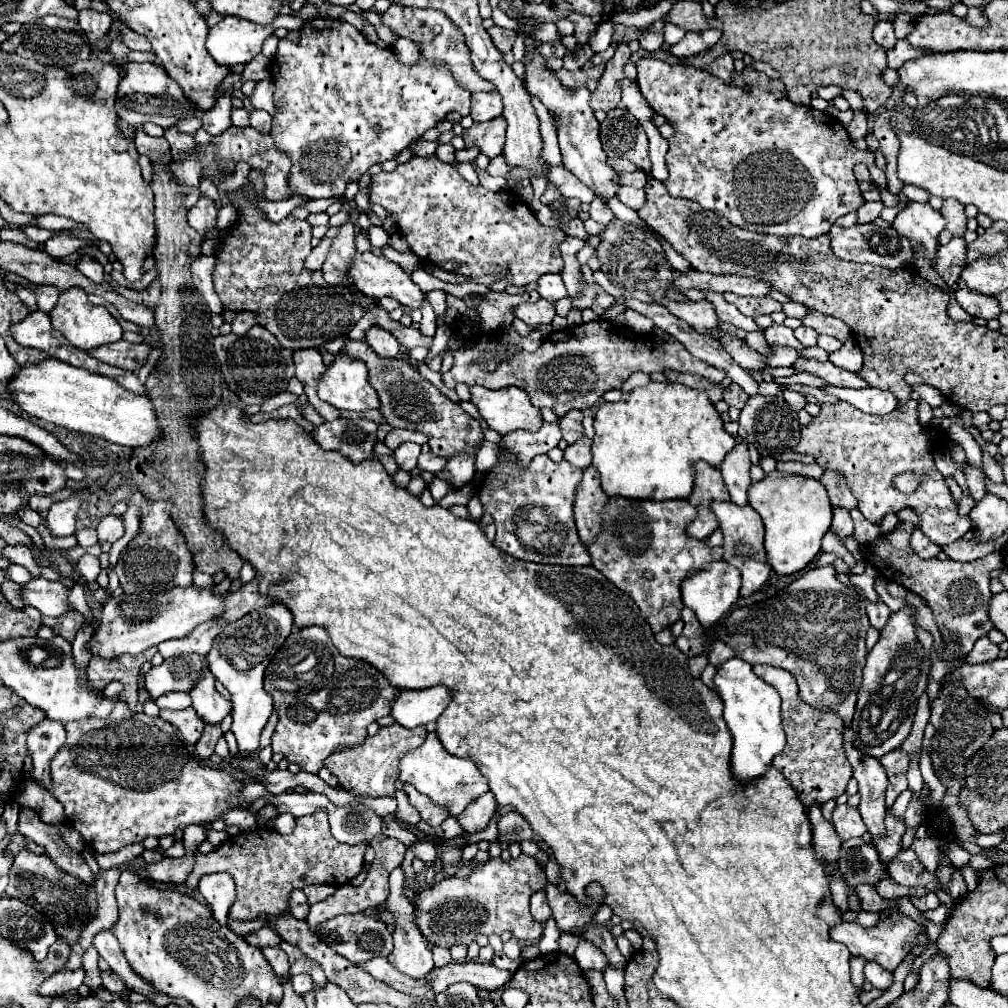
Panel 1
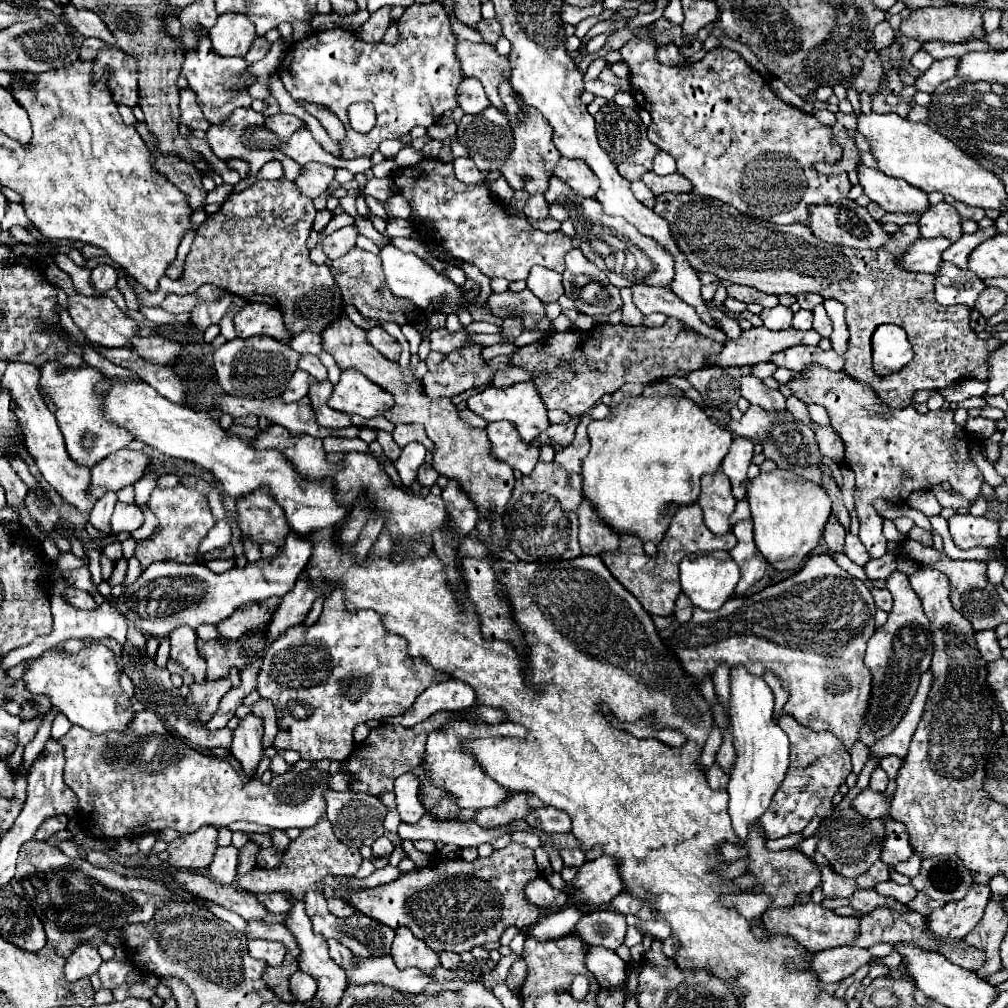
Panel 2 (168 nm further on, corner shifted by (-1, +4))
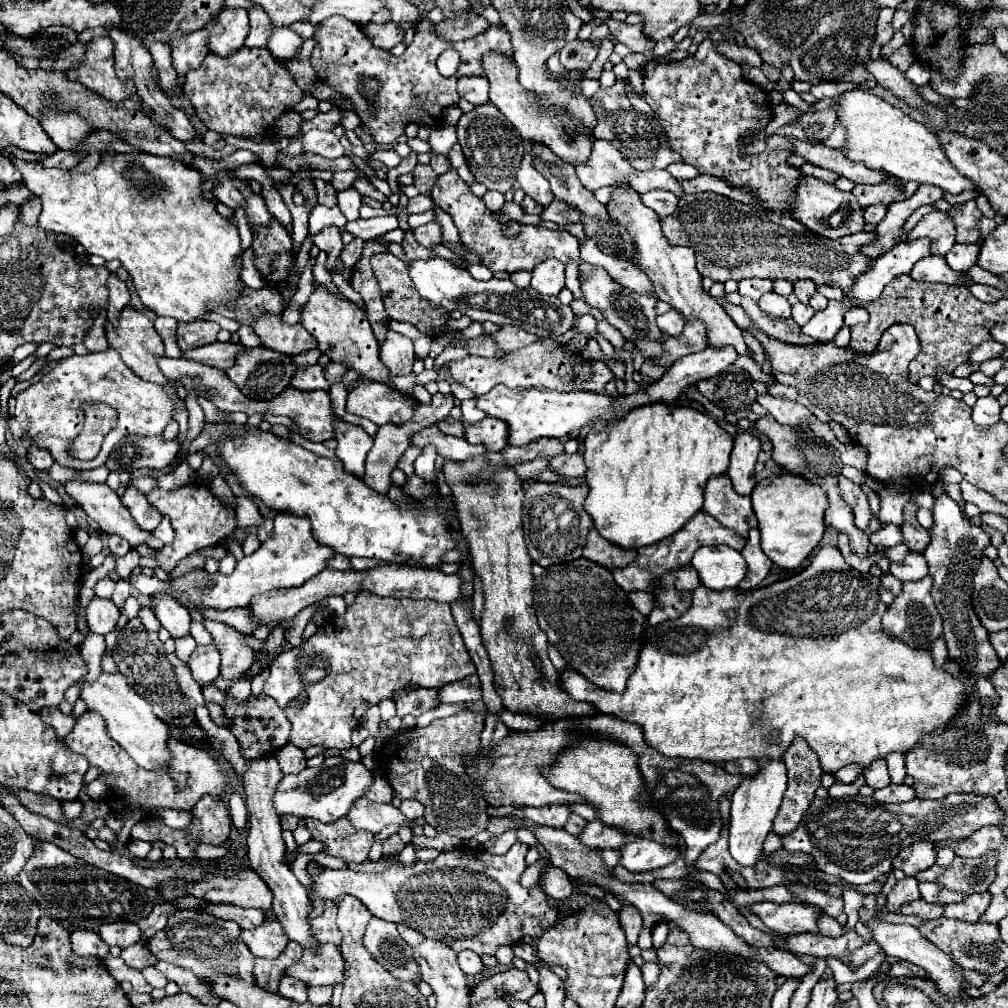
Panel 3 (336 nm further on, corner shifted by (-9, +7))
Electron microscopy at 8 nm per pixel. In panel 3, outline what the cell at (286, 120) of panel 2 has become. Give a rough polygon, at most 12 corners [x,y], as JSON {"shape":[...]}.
{"shape":[[341,110],[301,120],[301,132],[311,128],[331,130],[341,120]]}

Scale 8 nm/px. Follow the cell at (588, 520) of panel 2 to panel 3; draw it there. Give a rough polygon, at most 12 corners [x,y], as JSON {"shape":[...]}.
{"shape":[[591,526],[583,556],[609,570],[637,552],[615,546]]}

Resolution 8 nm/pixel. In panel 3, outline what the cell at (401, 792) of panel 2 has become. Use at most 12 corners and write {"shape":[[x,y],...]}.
{"shape":[[403,800],[399,810],[417,820],[423,816],[423,804],[419,800]]}

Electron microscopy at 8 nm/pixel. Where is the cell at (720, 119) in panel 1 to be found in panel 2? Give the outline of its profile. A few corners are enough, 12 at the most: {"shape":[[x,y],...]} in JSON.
{"shape":[[621,47],[693,193],[777,225],[851,189],[831,127],[739,53]]}

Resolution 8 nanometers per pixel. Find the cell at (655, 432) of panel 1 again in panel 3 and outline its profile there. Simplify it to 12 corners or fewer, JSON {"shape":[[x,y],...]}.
{"shape":[[649,404],[589,430],[585,510],[641,548],[703,508],[733,436]]}

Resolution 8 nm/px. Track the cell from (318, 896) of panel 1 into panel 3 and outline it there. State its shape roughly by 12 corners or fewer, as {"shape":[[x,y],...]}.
{"shape":[[371,918],[363,944],[395,978],[421,976],[397,924]]}

